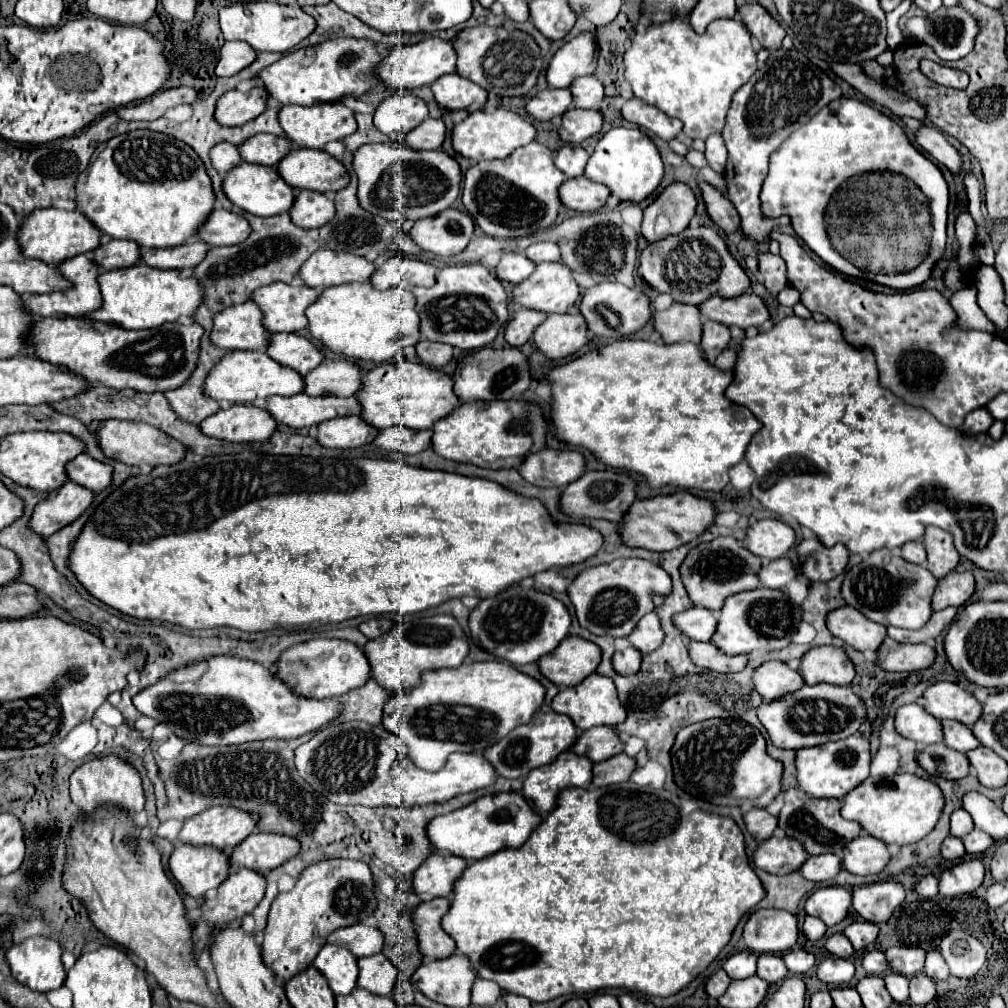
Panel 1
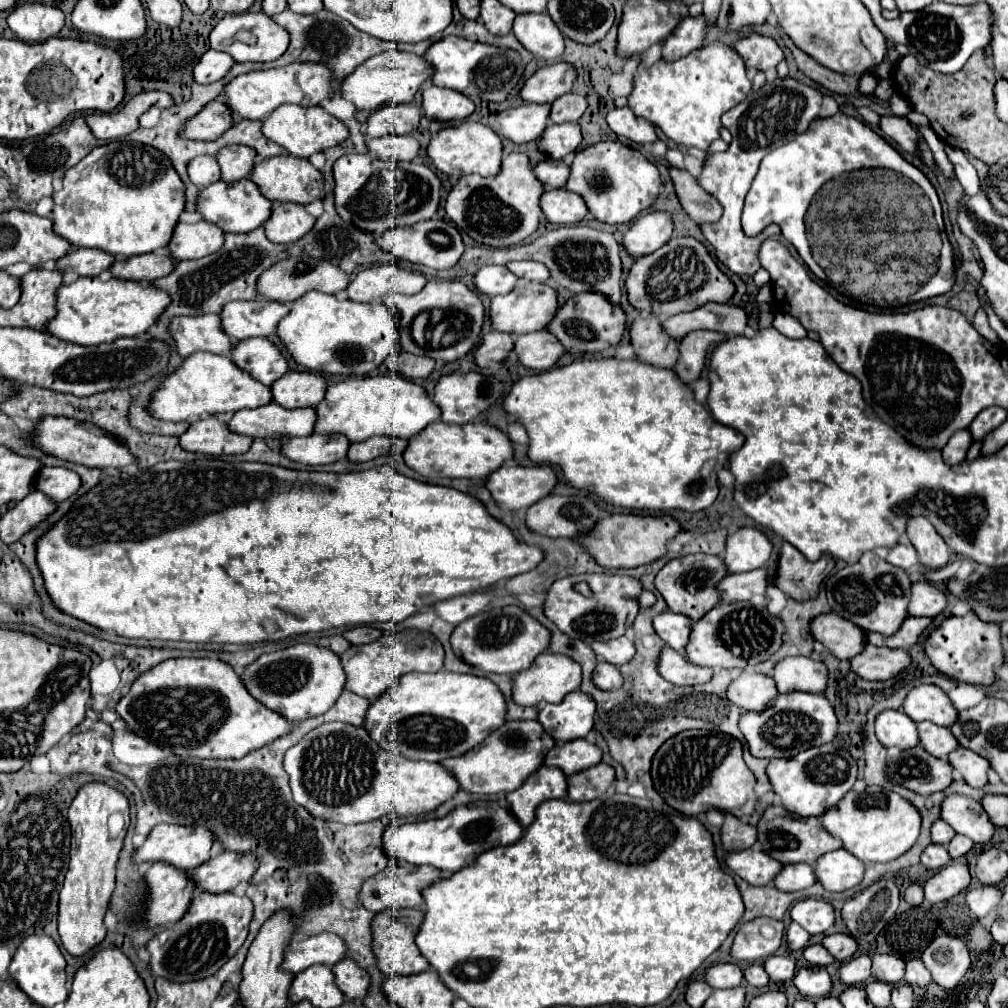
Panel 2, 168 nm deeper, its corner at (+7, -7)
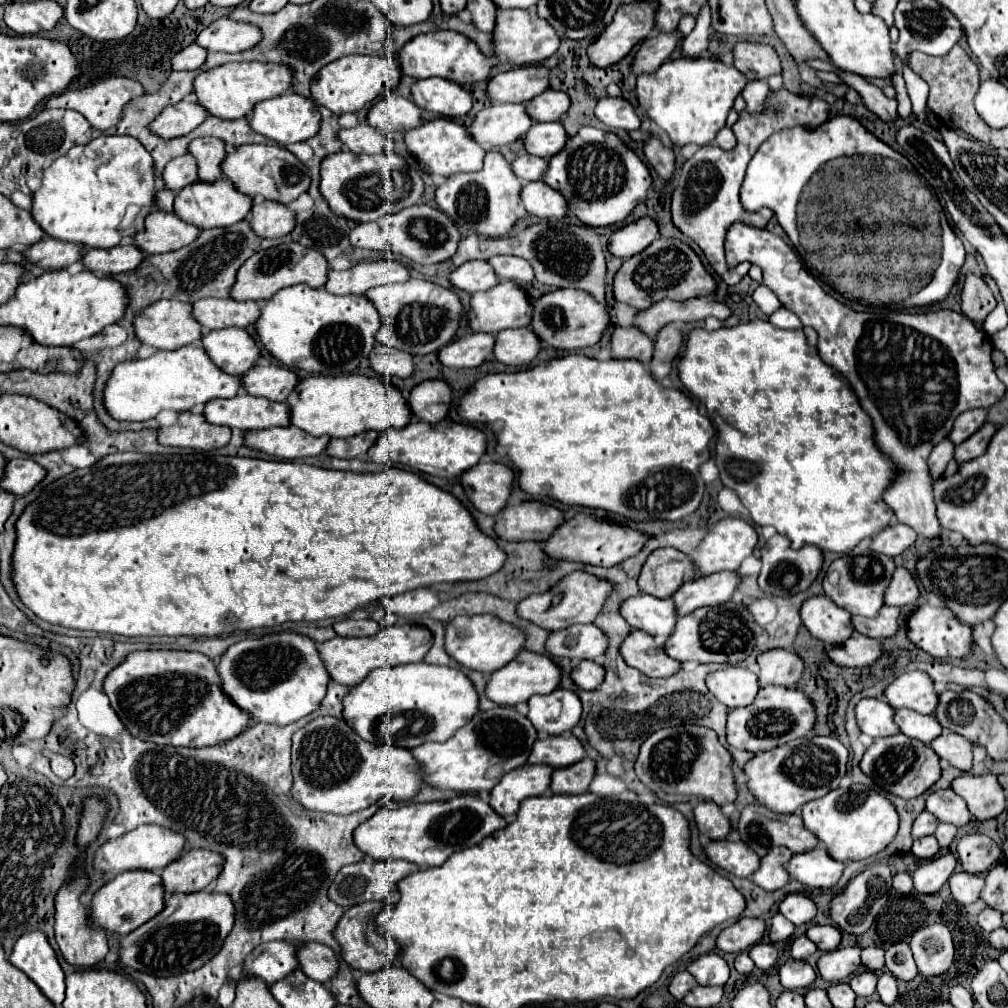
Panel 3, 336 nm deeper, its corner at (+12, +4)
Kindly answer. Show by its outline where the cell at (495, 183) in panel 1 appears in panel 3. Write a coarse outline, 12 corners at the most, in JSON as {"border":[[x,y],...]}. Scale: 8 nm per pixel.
{"border":[[499,152],[447,178],[439,210],[465,230],[505,236],[521,182]]}

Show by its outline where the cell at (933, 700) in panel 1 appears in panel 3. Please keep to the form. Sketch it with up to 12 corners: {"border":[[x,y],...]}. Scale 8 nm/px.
{"border":[[905,672],[883,692],[891,708],[933,714],[937,694],[925,672]]}

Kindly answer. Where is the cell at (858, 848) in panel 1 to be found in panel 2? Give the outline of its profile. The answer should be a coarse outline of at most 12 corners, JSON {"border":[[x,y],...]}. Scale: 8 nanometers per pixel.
{"border":[[842,847],[820,857],[814,871],[826,891],[846,891],[866,865]]}

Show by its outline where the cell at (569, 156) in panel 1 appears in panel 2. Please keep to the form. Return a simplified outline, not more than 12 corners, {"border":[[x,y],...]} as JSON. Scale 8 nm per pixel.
{"border":[[554,159],[534,167],[546,189],[560,189],[568,181],[570,165]]}

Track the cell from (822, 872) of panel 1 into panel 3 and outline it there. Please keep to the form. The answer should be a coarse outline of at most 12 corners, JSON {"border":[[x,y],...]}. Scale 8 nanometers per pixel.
{"border":[[775,846],[749,876],[763,890],[779,890],[789,882],[783,868],[791,850]]}

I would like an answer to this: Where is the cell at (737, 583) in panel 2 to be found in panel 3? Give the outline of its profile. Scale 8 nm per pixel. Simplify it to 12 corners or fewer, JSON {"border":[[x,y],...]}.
{"border":[[737,572],[685,582],[671,600],[677,618],[725,604],[739,586]]}

